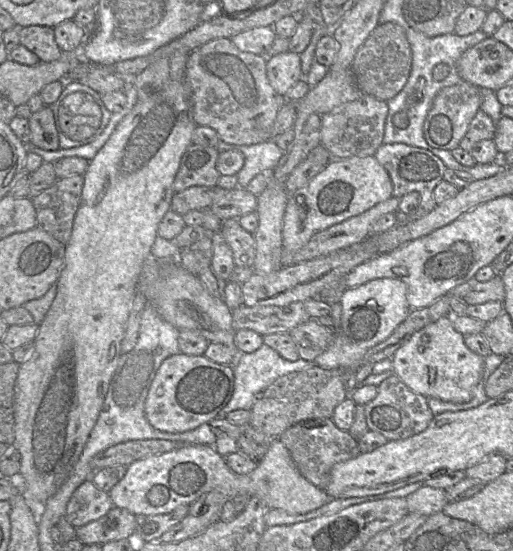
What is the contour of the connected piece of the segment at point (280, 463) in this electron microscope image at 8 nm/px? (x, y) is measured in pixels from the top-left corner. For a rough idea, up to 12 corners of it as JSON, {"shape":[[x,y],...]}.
{"shape":[[273,439],[248,474],[212,446],[133,462],[108,493],[134,515],[211,491],[306,514],[331,501]]}

